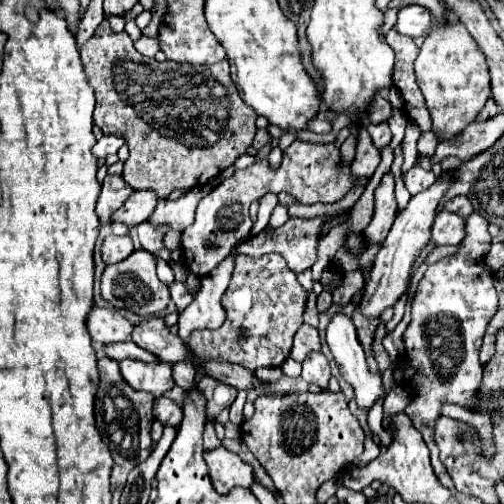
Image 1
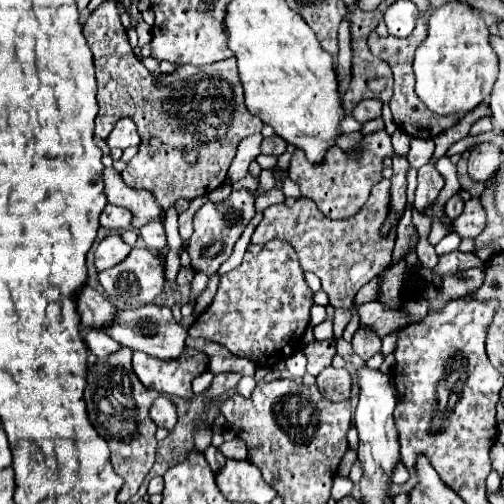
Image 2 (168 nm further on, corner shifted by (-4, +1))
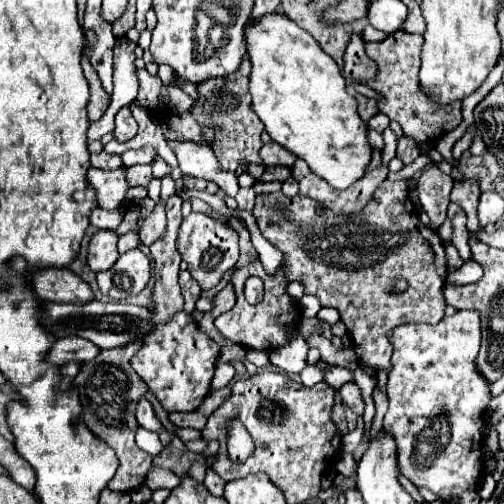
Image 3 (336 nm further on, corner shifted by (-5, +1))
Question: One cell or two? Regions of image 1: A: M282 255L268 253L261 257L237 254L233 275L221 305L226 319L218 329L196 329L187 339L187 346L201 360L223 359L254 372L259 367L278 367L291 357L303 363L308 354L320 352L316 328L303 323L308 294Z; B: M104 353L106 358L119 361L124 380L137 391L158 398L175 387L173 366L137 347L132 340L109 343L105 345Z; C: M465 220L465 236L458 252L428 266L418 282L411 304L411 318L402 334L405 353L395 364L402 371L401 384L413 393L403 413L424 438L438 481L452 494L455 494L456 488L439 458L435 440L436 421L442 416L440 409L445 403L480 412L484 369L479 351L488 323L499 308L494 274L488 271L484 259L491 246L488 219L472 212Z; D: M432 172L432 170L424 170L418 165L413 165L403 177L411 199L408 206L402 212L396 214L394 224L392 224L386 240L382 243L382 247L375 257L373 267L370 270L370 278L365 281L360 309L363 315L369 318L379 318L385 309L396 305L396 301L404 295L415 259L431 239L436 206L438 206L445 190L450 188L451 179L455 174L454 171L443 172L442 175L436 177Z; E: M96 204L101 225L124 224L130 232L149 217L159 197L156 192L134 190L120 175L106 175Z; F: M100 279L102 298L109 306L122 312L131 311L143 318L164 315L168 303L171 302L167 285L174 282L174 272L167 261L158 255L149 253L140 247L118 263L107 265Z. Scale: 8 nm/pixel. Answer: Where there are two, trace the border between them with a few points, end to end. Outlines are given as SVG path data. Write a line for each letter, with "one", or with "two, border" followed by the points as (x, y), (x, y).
A: two, border (303, 323), (293, 335), (289, 356)
B: two, border (159, 360), (147, 362), (133, 358), (124, 358), (119, 361)
C: one
D: two, border (437, 177), (426, 189), (411, 196)
E: two, border (134, 190), (109, 215), (109, 222)
F: two, border (154, 255), (155, 273), (166, 285)

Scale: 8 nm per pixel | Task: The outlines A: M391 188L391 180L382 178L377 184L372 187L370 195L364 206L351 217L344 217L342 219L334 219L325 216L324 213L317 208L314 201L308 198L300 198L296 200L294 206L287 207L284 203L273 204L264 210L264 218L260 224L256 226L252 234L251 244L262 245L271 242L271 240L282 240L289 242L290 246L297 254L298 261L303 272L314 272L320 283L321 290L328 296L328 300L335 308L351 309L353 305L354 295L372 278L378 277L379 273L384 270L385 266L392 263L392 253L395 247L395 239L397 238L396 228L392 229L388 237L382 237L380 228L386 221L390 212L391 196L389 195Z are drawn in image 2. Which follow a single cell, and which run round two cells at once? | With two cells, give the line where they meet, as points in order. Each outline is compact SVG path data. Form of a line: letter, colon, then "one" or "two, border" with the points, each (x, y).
A: one

